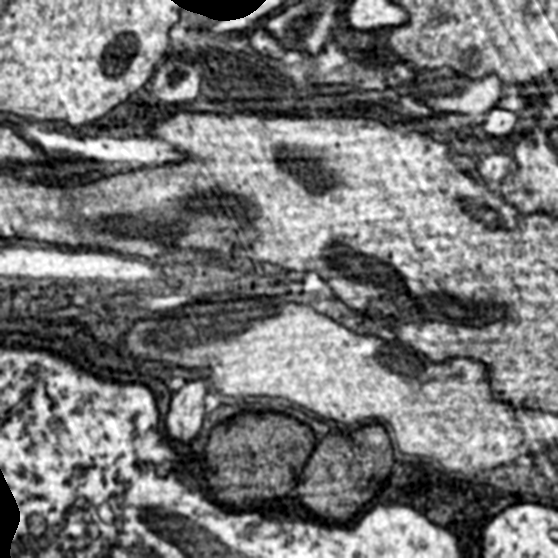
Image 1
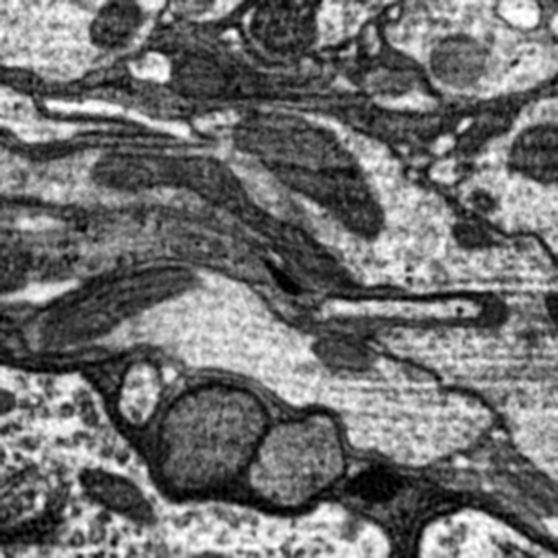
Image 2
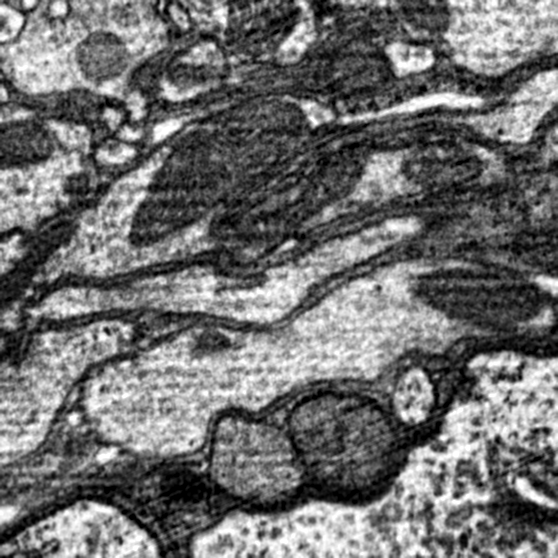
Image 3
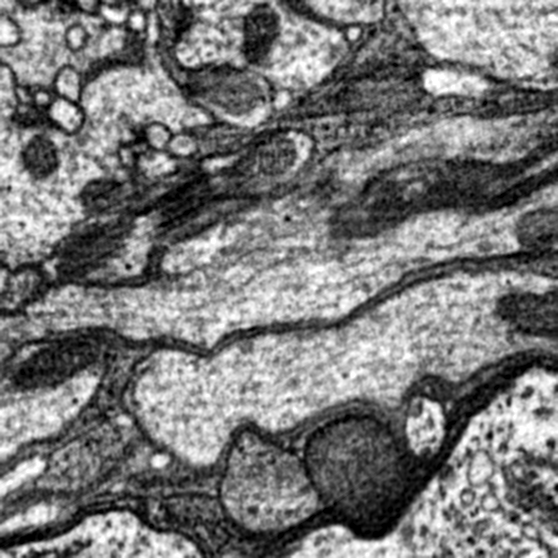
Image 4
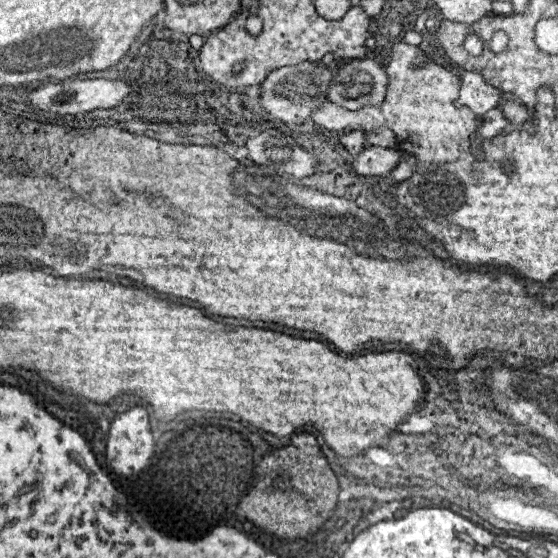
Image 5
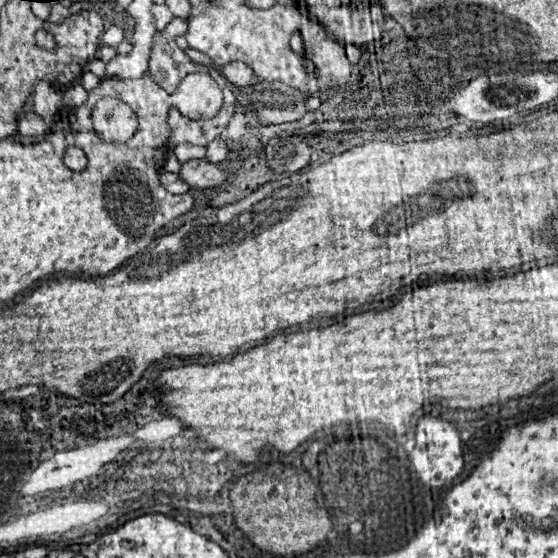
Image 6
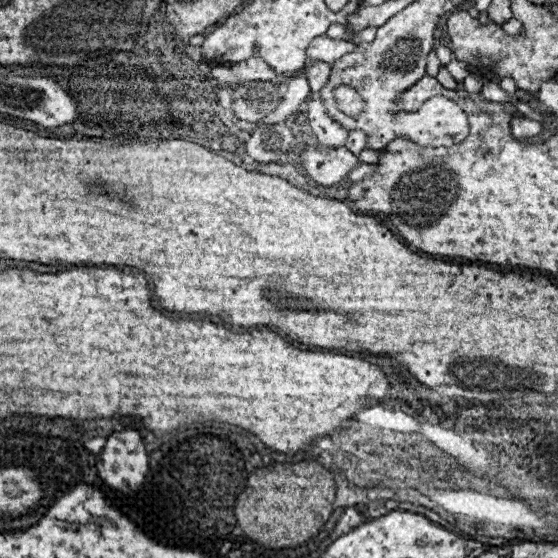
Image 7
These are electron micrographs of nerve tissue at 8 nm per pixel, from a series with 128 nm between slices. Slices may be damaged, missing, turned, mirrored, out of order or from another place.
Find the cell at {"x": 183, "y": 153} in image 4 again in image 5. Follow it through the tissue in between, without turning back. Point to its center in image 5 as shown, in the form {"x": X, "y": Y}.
{"x": 355, "y": 143}

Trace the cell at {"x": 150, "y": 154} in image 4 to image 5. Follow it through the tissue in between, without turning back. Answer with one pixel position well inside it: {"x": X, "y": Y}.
{"x": 374, "y": 161}

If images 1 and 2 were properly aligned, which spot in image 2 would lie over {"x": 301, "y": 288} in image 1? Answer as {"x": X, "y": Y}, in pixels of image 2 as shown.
{"x": 269, "y": 265}

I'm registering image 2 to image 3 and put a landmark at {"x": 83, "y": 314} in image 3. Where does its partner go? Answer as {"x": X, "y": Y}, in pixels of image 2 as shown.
{"x": 467, "y": 323}

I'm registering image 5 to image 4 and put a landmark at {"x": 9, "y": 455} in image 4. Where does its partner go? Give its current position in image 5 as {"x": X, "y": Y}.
{"x": 557, "y": 458}

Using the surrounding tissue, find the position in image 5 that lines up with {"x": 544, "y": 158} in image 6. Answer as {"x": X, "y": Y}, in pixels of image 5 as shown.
{"x": 10, "y": 157}

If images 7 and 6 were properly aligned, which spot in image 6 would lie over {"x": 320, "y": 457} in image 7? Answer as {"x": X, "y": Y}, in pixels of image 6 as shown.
{"x": 247, "y": 467}

